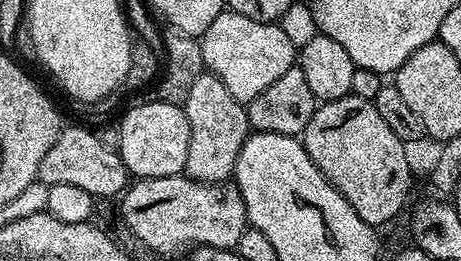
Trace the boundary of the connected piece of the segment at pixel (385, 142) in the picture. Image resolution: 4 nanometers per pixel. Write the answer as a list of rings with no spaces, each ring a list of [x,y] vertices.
[[[351,94],[323,101],[304,128],[302,143],[314,166],[350,202],[362,222],[388,224],[403,210],[414,173],[406,162],[404,142],[390,130],[373,101]]]

